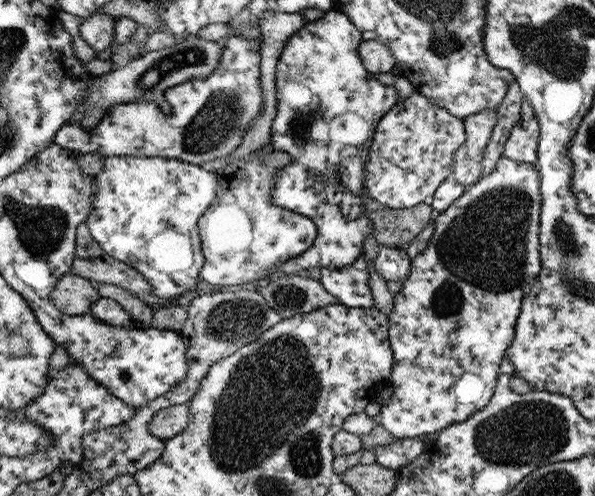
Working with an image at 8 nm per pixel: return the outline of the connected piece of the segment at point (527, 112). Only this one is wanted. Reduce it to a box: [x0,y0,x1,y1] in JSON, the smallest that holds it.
[502,98,540,166]

